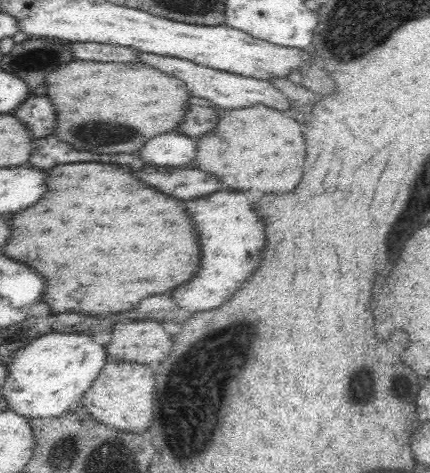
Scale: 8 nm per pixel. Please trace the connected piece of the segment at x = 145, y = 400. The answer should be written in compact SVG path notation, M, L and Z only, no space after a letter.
M108 361L79 404L86 407L94 419L113 429L124 432L144 430L153 422L155 376L152 370L154 367L149 365Z

